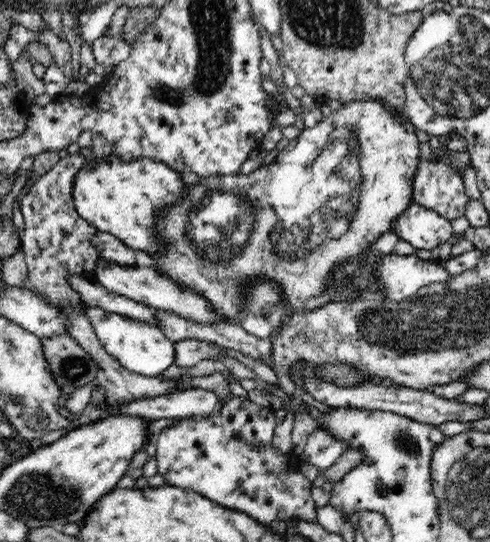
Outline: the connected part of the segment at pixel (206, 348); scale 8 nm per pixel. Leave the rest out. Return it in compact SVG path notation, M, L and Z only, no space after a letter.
M180 340L175 342L175 359L176 366L194 366L202 360L210 360L216 357L226 356L222 352L222 347L215 344L215 342L208 342L207 340Z

